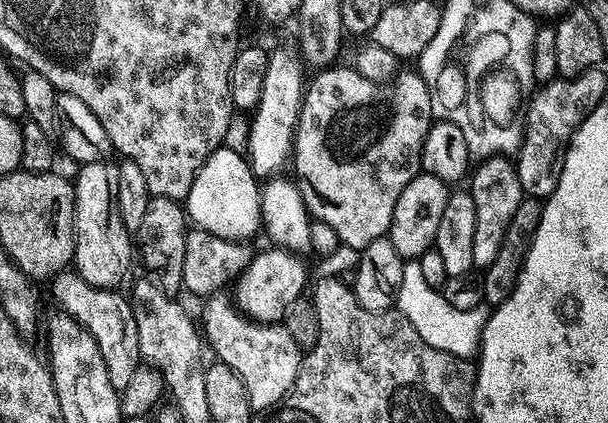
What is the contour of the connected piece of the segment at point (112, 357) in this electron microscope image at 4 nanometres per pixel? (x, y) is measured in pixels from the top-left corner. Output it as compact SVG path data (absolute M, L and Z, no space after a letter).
M66 269L60 275L54 275L51 280L53 295L61 301L60 306L74 315L78 321L95 337L99 351L107 365L107 375L111 377L111 385L118 393L131 385L131 377L135 369L142 366L143 360L139 349L139 329L135 329L135 313L133 304L125 299L117 289L91 287L76 270Z

